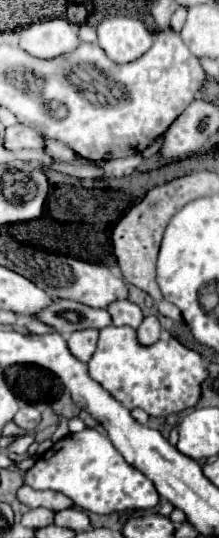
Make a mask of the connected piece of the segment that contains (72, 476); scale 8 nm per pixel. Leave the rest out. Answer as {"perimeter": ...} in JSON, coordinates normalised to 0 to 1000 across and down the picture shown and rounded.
{"perimeter":[[[384,797],[247,823],[237,835],[219,835],[119,879],[119,901],[146,909],[274,913],[320,924],[347,942],[447,957],[502,957],[530,950],[658,950],[703,946],[731,935],[703,898],[658,879],[584,864],[502,816],[438,797]]]}

